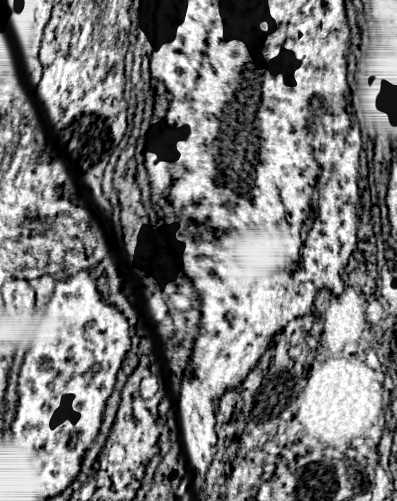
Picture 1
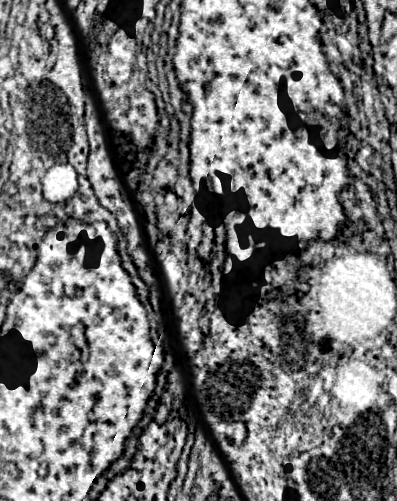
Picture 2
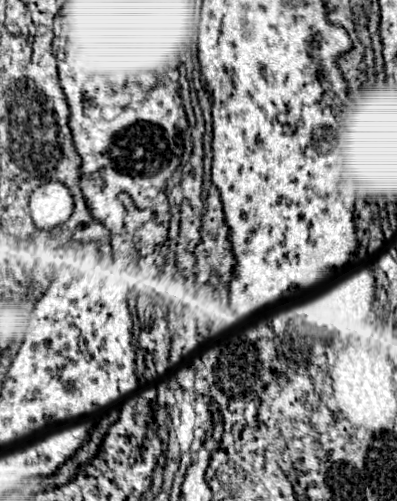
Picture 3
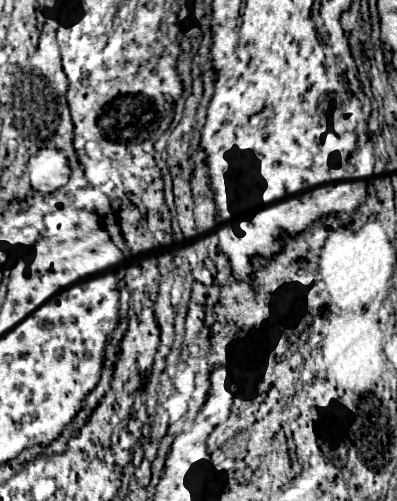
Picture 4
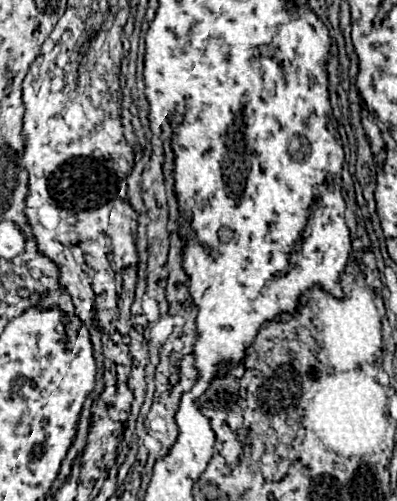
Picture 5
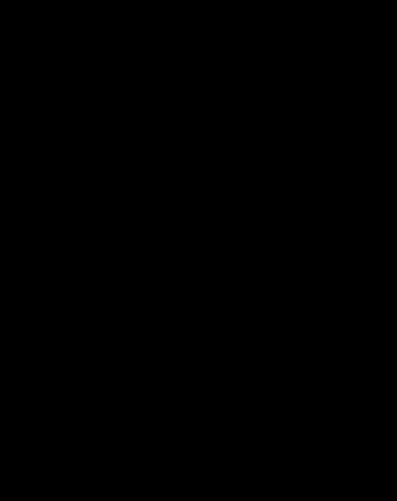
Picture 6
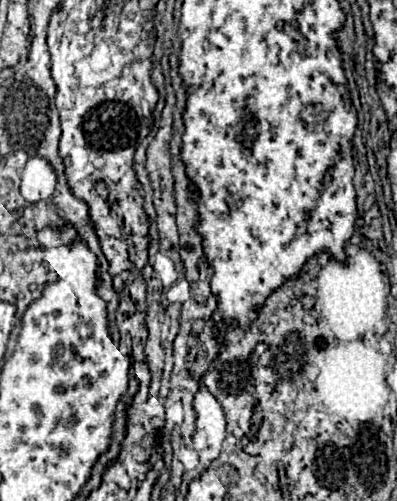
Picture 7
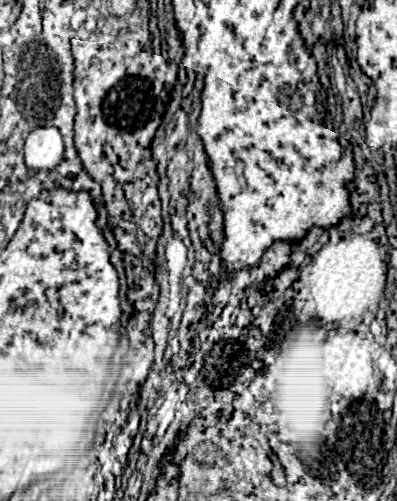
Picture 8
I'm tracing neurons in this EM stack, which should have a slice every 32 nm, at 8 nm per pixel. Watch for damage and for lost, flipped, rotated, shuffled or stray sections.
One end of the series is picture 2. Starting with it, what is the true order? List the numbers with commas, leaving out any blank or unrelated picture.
2, 8, 3, 4, 7, 5, 1

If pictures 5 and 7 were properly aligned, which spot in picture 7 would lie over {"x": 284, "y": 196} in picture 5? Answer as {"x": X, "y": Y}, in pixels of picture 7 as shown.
{"x": 297, "y": 160}

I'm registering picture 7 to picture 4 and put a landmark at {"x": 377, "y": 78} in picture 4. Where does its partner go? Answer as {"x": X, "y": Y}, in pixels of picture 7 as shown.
{"x": 364, "y": 89}

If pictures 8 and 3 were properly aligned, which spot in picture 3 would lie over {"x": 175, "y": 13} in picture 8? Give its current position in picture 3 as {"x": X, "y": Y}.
{"x": 202, "y": 60}

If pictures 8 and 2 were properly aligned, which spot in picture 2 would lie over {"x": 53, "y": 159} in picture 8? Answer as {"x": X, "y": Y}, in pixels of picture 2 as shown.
{"x": 69, "y": 196}

